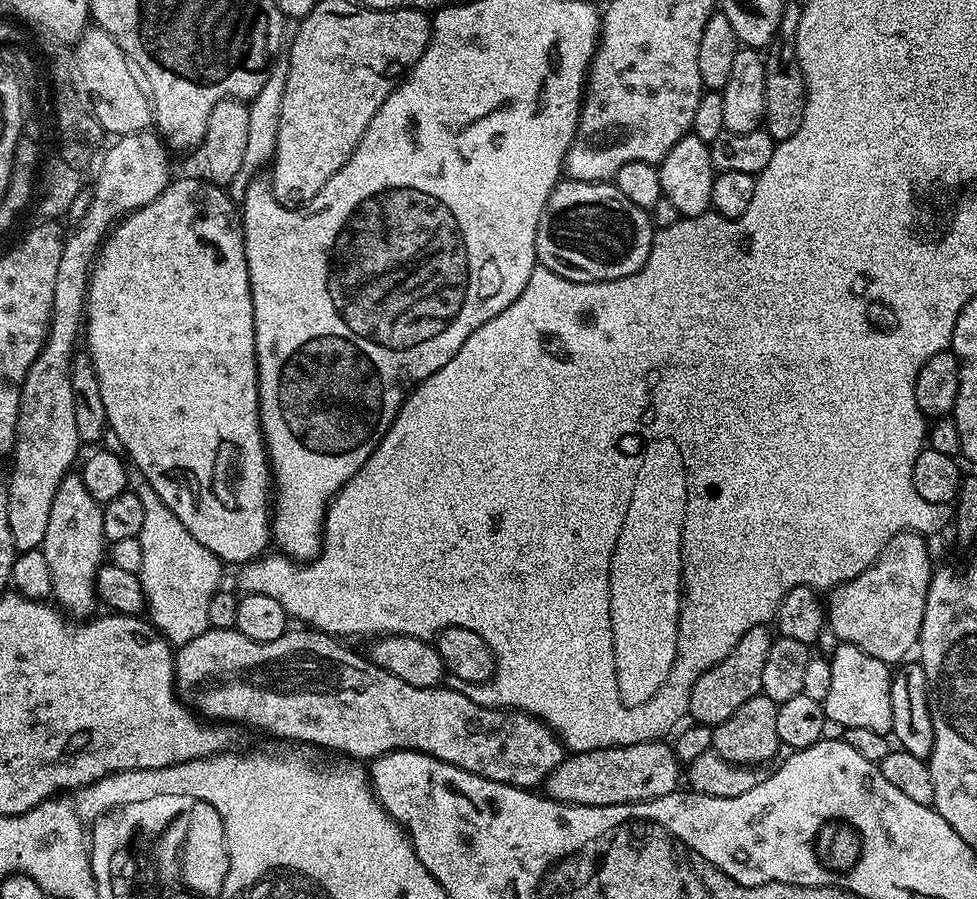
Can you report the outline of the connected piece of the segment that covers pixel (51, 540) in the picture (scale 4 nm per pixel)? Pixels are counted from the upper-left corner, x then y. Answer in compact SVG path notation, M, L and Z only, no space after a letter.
M80 475L65 476L58 486L58 494L54 494L54 506L50 506L50 522L46 525L42 551L46 566L50 566L51 599L72 618L91 617L98 608L96 575L106 560L103 517L102 505L90 498L90 490L86 490L86 482L82 482Z

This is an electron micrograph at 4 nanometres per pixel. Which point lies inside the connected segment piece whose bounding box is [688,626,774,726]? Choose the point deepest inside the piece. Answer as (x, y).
(719, 691)

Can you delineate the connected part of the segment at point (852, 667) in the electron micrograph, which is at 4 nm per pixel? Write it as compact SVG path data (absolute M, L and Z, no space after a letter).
M837 643L835 647L828 664L828 689L822 695L825 717L831 723L833 720L840 724L841 729L859 726L861 730L874 730L874 734L888 736L894 726L893 669L853 644Z

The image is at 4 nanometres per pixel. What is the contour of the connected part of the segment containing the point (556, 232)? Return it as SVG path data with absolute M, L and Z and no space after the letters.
M564 178L556 185L542 210L542 218L536 231L536 258L539 267L550 270L570 282L597 284L626 278L638 271L650 254L653 235L651 215L645 209L634 206L634 202L630 202L630 198L625 198L615 183L595 184Z

